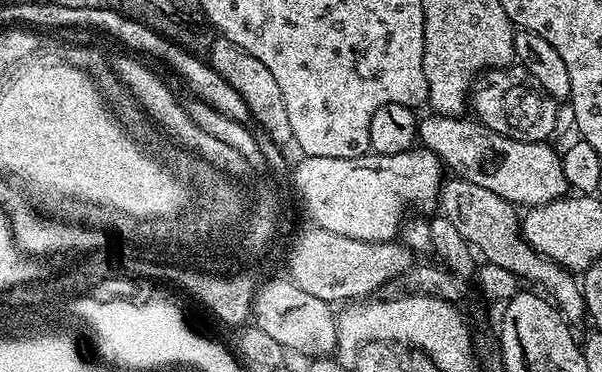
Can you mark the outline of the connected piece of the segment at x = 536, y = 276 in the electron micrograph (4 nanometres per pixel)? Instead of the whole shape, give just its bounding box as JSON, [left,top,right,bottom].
[437,176,586,324]

